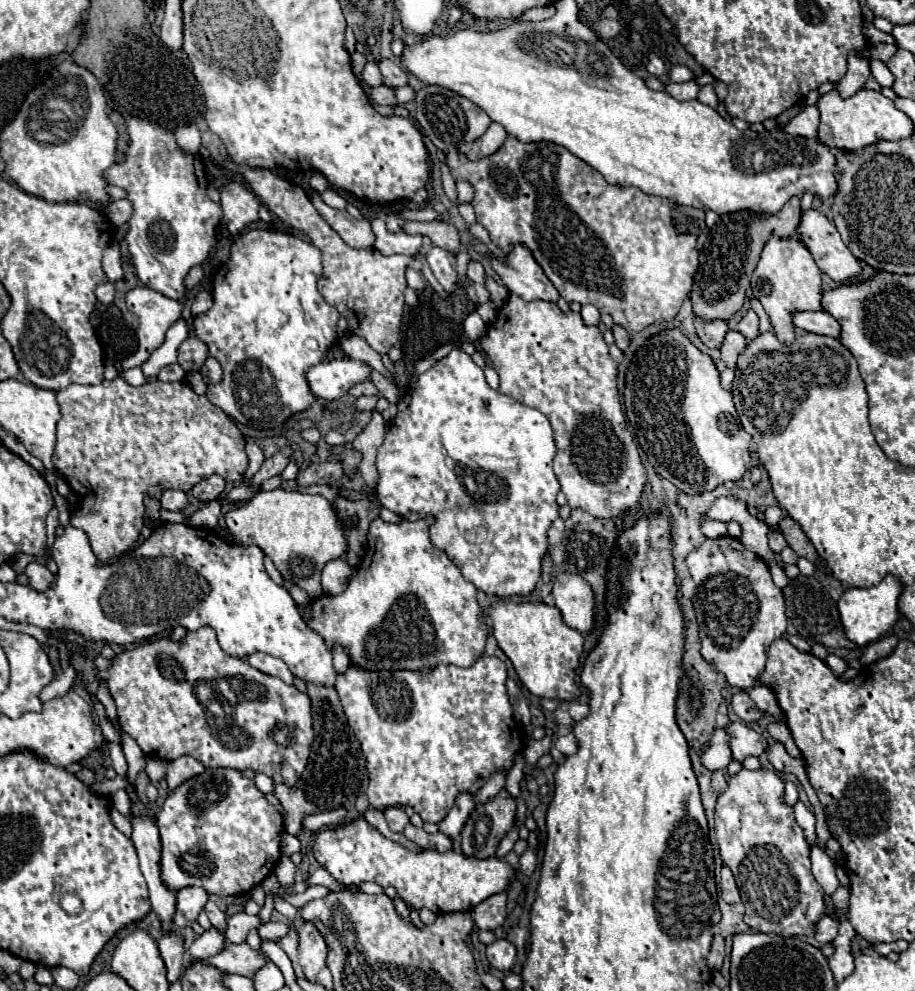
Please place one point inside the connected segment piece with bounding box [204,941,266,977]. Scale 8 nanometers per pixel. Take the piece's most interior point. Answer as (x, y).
(245, 961)

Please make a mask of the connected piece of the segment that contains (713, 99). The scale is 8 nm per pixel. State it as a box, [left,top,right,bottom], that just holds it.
[698,85,718,109]

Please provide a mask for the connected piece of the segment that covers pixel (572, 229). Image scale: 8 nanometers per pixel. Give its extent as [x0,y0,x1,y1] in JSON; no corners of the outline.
[446,135,698,333]

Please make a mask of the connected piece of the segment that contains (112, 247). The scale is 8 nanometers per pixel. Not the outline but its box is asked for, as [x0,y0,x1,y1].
[102,243,122,283]

